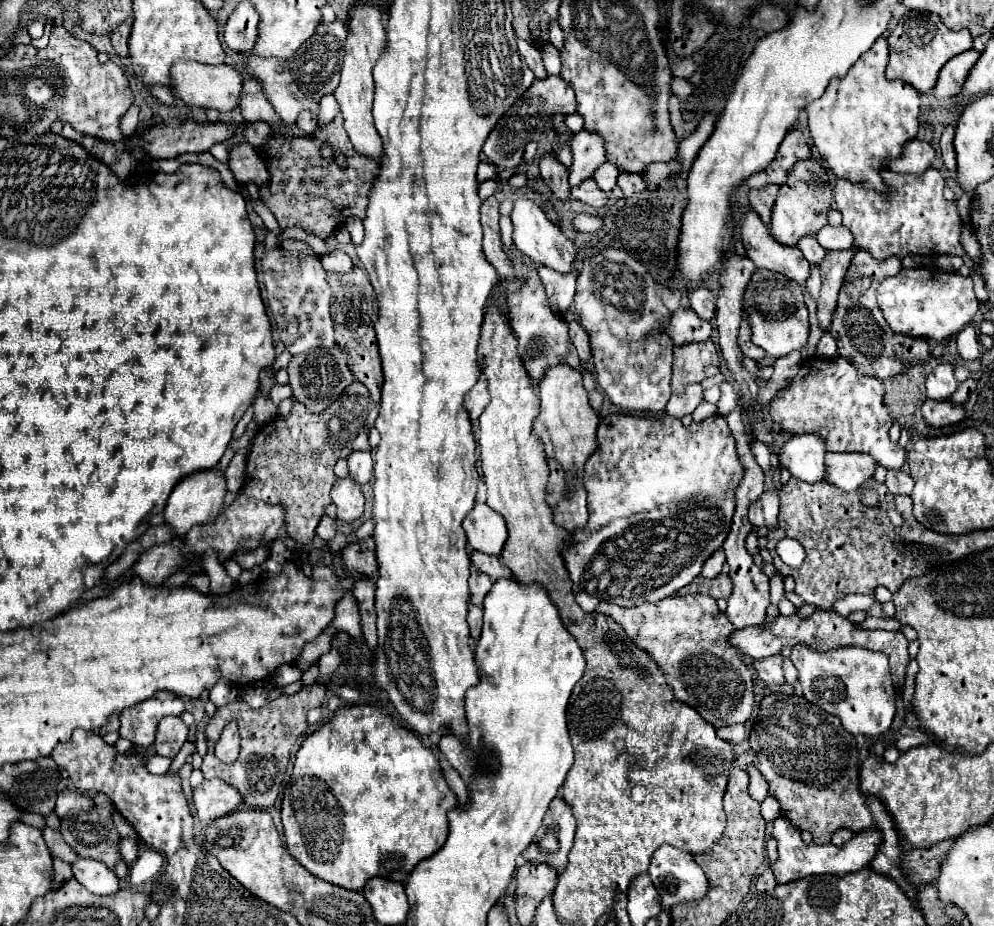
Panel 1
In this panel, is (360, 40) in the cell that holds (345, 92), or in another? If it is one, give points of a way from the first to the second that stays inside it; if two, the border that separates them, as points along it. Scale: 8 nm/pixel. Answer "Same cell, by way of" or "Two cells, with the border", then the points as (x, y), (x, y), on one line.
Same cell, by way of (356, 64)

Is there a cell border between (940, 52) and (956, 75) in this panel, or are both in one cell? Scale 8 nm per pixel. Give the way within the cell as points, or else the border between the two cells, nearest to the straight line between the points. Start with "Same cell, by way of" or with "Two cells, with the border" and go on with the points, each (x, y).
Two cells, with the border (933, 90), (944, 65), (950, 59), (955, 58), (956, 55), (964, 54), (964, 51), (972, 49)

